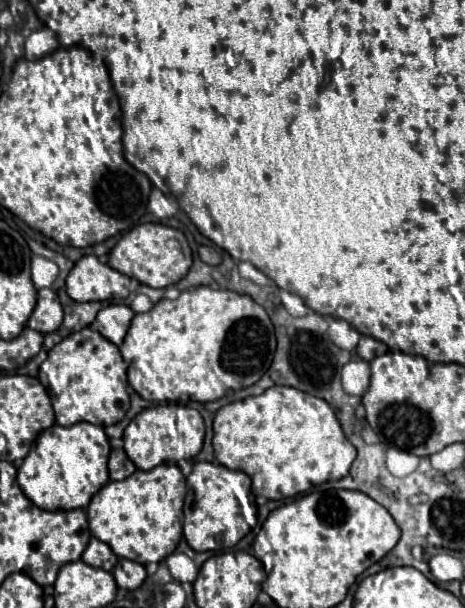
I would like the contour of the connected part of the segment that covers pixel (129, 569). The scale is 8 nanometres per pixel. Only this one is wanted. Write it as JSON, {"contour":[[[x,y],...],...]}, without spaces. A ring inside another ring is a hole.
{"contour":[[[119,559],[119,565],[115,565],[115,569],[113,569],[113,577],[115,577],[115,583],[119,589],[133,591],[133,589],[141,587],[147,573],[145,573],[143,565],[129,561],[129,559]]]}

